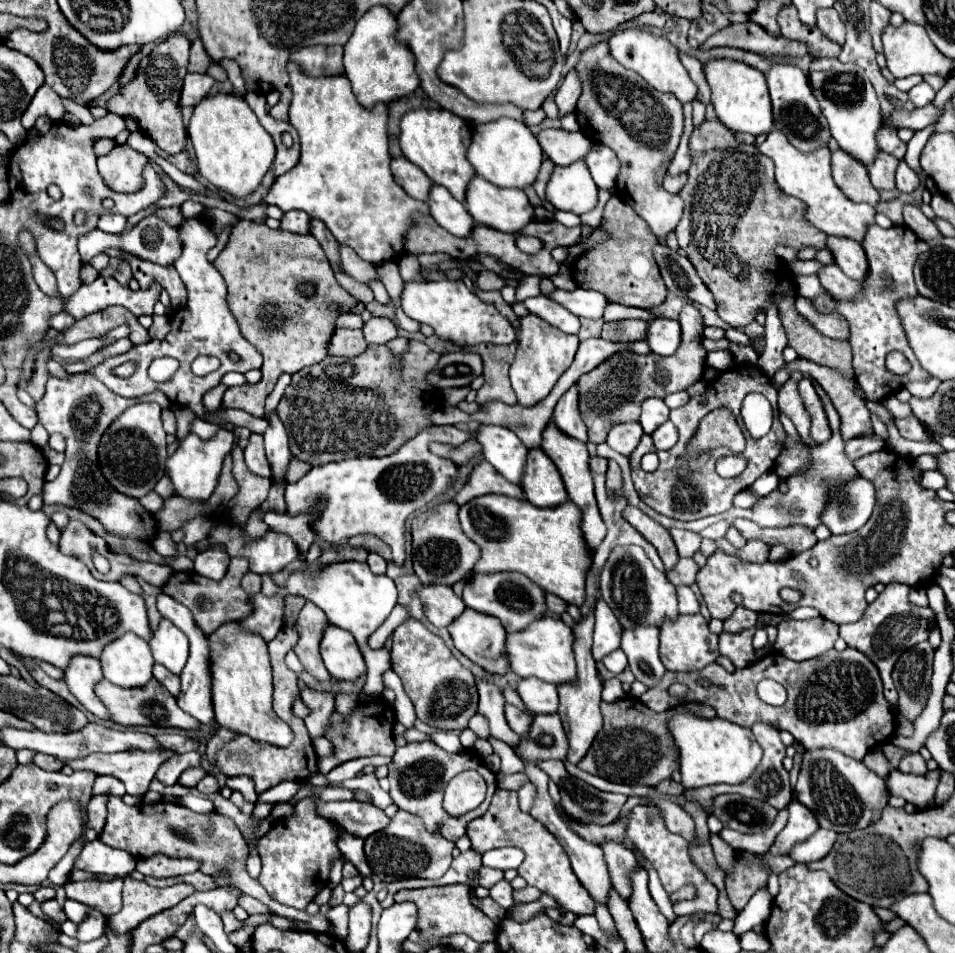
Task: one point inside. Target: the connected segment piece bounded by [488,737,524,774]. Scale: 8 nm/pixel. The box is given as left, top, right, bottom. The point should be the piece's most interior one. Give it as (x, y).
(510, 763)

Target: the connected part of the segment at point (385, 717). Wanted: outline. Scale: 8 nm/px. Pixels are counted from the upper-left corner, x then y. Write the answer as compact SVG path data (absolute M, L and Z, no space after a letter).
M374 700L374 702L362 702L358 704L350 716L340 716L338 712L334 712L330 716L330 726L326 730L326 738L332 742L334 752L332 756L319 758L319 772L328 774L332 768L340 766L342 762L354 760L354 758L362 758L362 756L392 756L396 746L394 746L394 736L392 736L392 728L396 722L396 714L394 708L386 702L386 712L384 712L384 700Z

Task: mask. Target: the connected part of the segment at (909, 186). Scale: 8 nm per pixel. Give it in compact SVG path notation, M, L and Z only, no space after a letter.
M900 160L898 168L896 168L896 188L900 192L912 192L918 186L920 186L920 180L918 180L916 172L904 160Z

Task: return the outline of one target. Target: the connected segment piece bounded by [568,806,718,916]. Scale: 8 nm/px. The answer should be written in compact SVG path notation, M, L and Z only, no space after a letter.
M636 806L630 814L630 820L628 820L628 826L622 824L622 822L614 822L614 824L608 824L608 826L596 826L596 824L576 824L572 820L568 820L572 830L580 832L582 838L586 838L588 842L592 844L600 844L604 842L606 838L614 838L618 842L622 842L626 848L632 848L636 846L650 862L652 866L656 868L658 876L660 876L660 882L664 886L664 890L668 894L676 892L678 888L682 888L684 884L694 884L696 890L698 890L698 898L696 900L690 900L690 902L678 902L674 904L674 912L676 916L688 916L688 914L694 914L694 912L702 912L702 914L718 914L718 890L712 882L706 880L706 876L702 874L702 870L692 862L690 854L688 854L688 842L678 836L678 834L672 834L664 824L662 820L658 818L658 812L656 808L646 808L646 806Z

